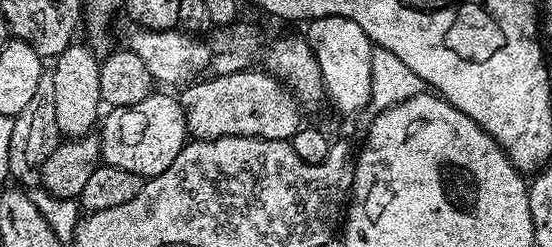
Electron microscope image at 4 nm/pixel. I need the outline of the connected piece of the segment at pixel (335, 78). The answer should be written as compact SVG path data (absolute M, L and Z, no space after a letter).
M346 16L313 18L307 23L306 29L308 47L314 52L322 72L327 101L332 101L342 113L349 116L367 111L372 91L370 56L374 47L366 32L362 32L354 20L346 20Z

